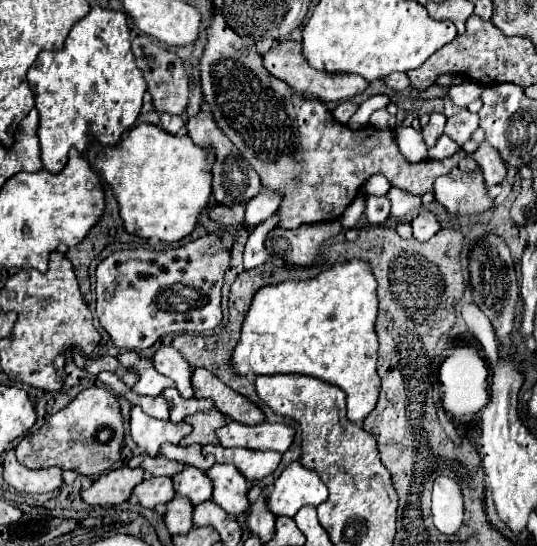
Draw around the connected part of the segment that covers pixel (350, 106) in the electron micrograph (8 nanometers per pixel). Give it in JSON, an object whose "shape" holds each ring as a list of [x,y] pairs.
{"shape":[[[345,100],[345,102],[341,102],[341,104],[333,110],[333,118],[335,118],[337,122],[341,122],[341,124],[347,124],[347,120],[357,112],[357,108],[359,108],[357,102]]]}

